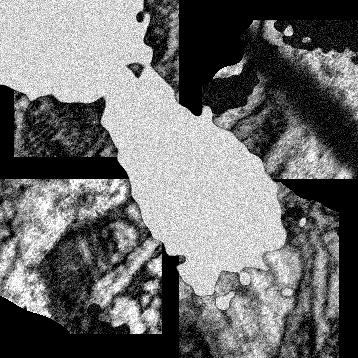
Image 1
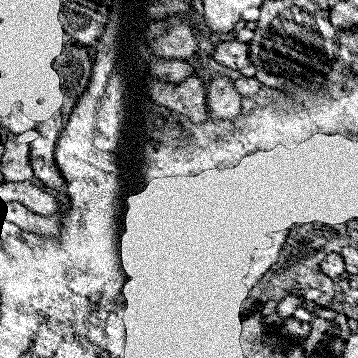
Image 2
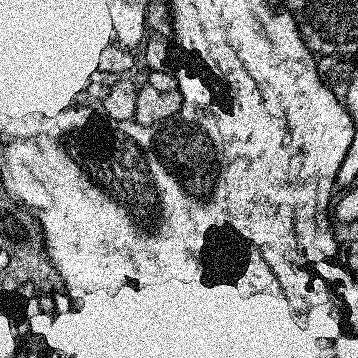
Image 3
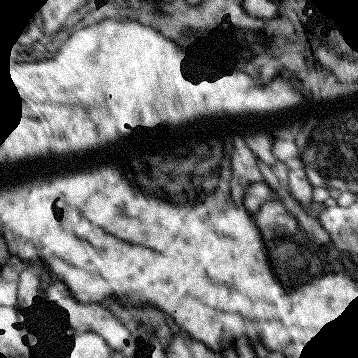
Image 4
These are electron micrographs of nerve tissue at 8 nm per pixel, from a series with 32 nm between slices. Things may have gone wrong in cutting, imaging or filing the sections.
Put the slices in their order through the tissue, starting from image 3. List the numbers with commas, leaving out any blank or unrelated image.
3, 2, 4, 1

